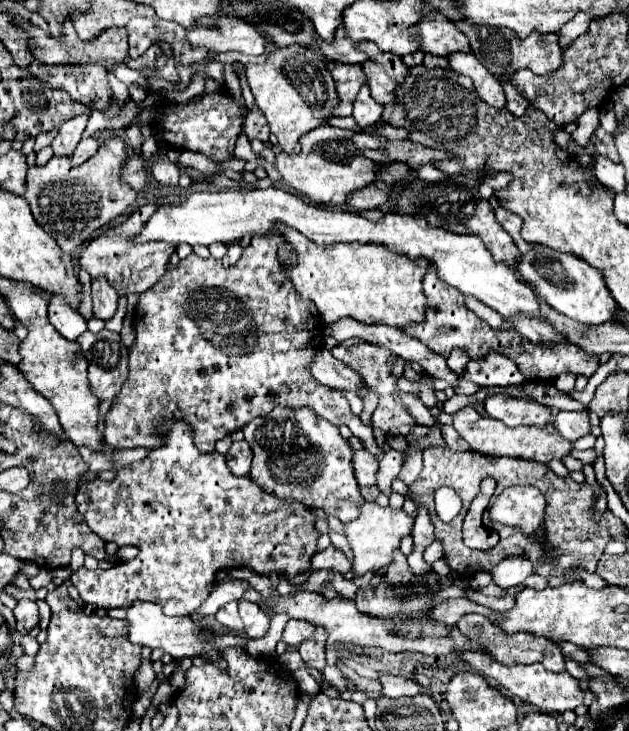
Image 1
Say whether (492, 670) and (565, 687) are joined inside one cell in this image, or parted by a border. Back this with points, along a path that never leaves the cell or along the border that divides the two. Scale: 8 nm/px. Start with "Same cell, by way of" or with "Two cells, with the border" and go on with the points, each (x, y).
Same cell, by way of (530, 679)

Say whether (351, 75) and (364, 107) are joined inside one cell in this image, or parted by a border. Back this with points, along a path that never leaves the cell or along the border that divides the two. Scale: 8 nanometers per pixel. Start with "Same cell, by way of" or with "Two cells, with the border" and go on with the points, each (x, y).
Two cells, with the border (351, 116), (353, 114), (354, 102), (356, 101), (356, 98), (358, 97), (358, 94), (360, 93), (362, 86), (367, 85)

